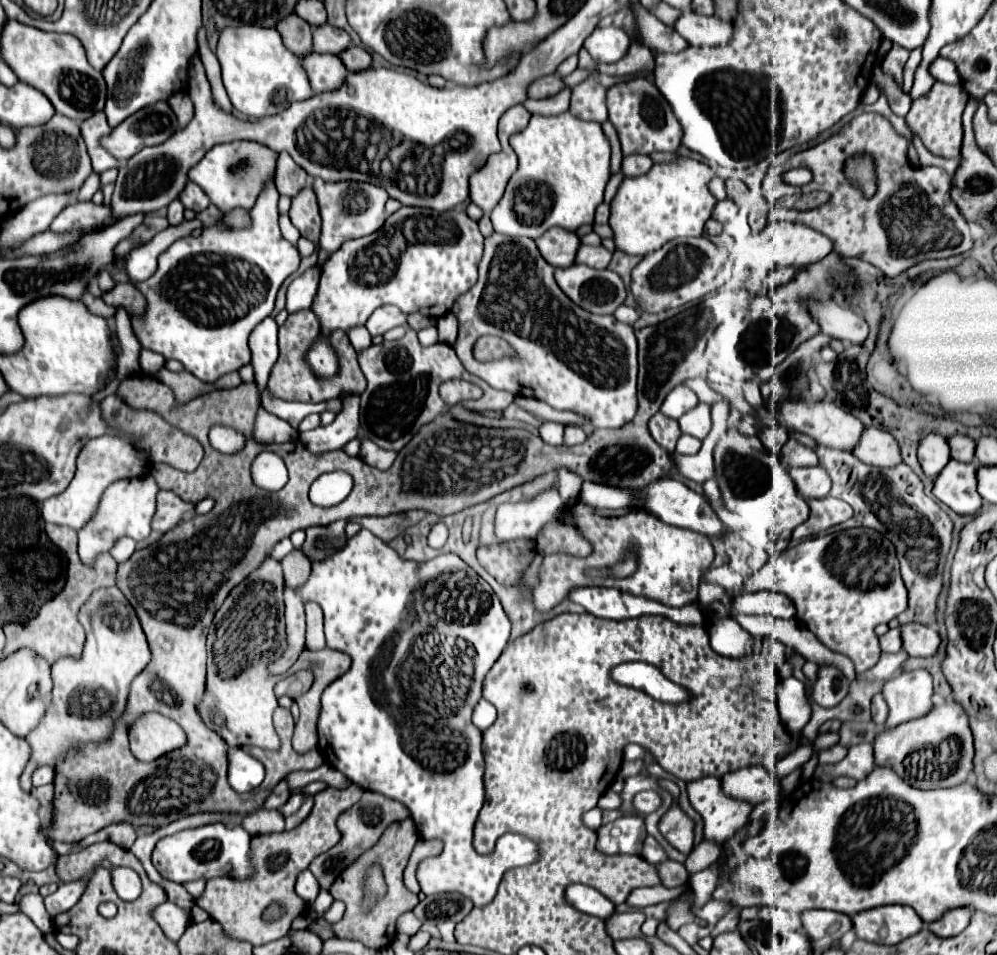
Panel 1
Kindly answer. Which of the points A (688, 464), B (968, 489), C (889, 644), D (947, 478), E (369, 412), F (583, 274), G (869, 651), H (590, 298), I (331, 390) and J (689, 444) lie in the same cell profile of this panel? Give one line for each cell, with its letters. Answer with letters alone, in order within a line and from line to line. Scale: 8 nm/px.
A
B D
C
E
F H
G
I
J

